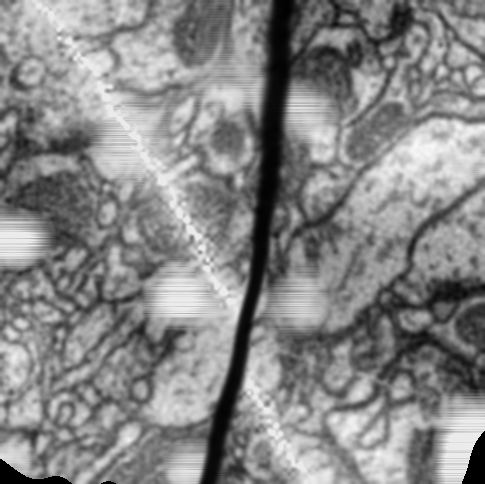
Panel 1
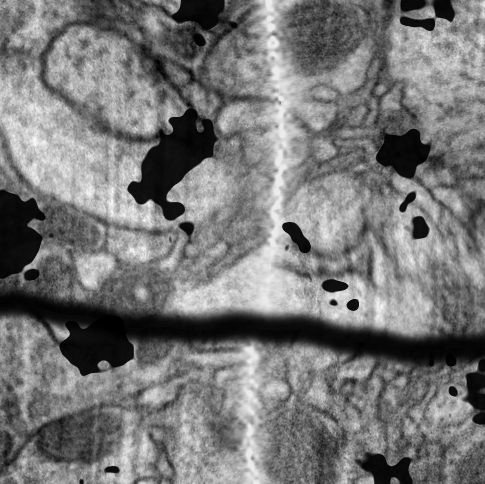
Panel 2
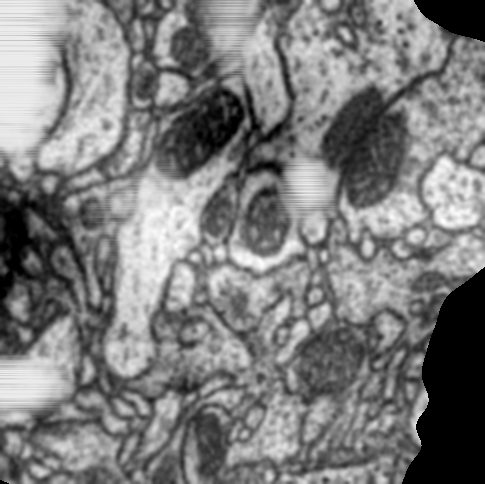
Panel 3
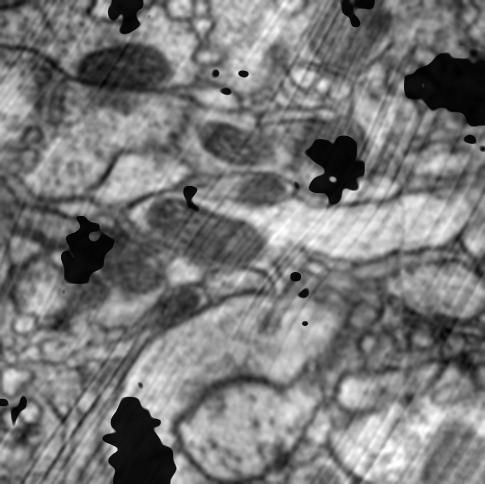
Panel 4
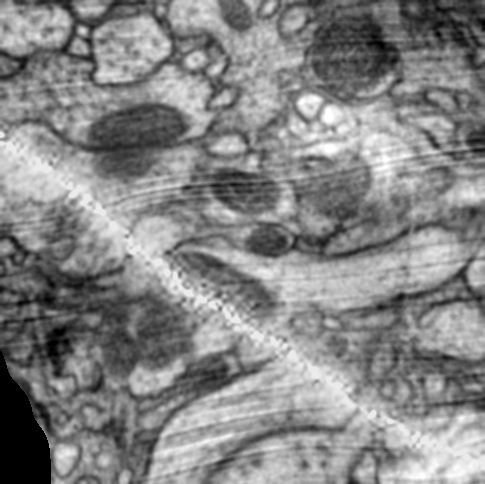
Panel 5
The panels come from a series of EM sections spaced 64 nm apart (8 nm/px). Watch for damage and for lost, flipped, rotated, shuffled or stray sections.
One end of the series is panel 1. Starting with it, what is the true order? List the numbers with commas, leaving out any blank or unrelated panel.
1, 2, 4, 5, 3

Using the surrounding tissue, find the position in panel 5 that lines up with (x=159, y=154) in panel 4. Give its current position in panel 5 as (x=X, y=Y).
(x=174, y=207)

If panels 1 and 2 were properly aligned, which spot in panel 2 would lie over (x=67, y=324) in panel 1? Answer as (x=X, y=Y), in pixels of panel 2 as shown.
(x=390, y=379)

